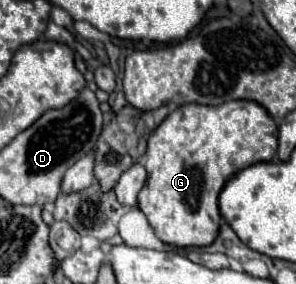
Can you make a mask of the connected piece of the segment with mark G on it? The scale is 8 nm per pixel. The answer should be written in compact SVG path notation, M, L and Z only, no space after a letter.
M234 99L220 105L198 105L188 103L174 109L150 135L146 149L146 171L148 181L138 193L138 205L148 217L156 237L164 243L178 247L202 247L210 245L220 227L220 211L218 211L218 193L224 183L236 171L250 167L258 161L272 161L278 149L278 125L270 117L270 113L256 101Z

